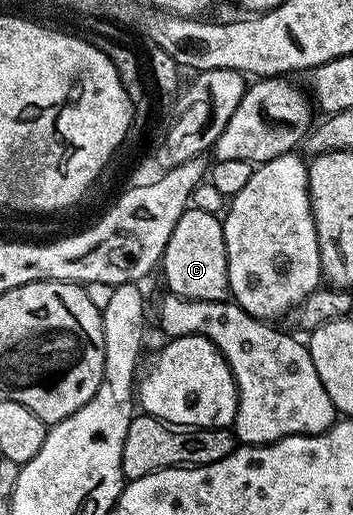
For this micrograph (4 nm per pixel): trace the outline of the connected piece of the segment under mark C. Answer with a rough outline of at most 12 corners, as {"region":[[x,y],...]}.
{"region":[[186,209],[162,253],[169,293],[223,301],[222,218]]}

